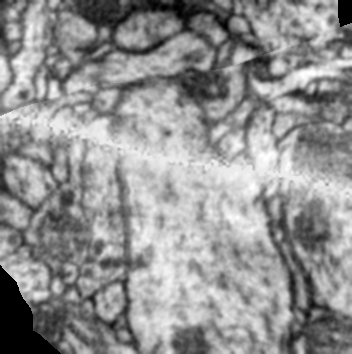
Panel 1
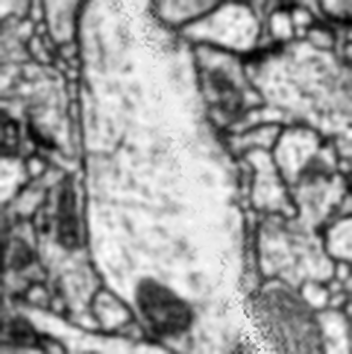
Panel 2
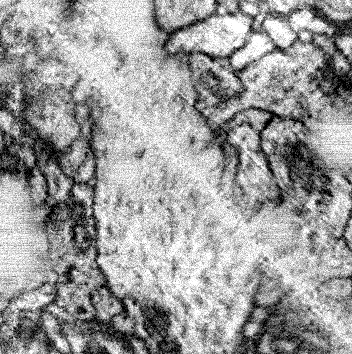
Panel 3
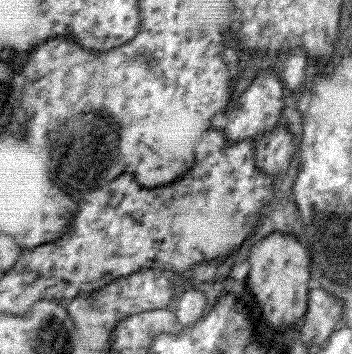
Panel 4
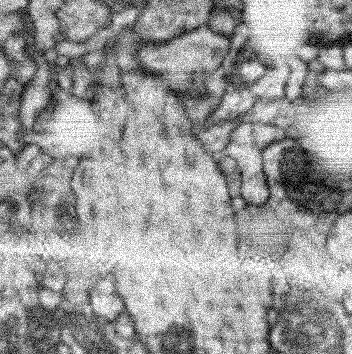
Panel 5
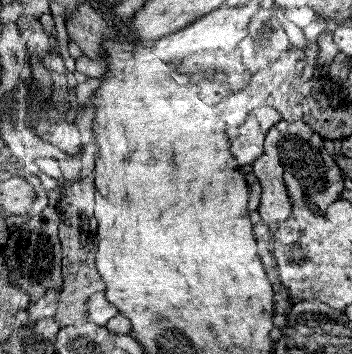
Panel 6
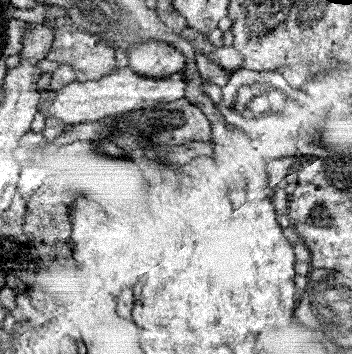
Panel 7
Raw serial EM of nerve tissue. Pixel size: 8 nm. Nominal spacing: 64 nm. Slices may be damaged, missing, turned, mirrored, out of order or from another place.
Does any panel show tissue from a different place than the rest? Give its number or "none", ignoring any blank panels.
4

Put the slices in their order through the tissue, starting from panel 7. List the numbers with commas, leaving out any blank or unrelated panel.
7, 1, 5, 6, 3, 2

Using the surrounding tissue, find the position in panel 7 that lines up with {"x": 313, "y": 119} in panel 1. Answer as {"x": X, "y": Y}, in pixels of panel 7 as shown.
{"x": 306, "y": 148}

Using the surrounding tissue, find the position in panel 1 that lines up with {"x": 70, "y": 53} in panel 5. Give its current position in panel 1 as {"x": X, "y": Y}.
{"x": 55, "y": 62}

